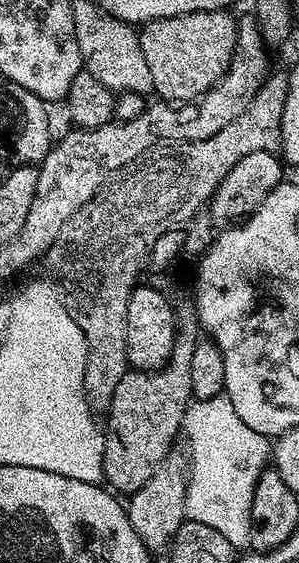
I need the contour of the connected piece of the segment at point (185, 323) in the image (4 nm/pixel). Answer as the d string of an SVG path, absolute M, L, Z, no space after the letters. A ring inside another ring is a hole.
M177 310L176 340L167 365L156 371L129 369L122 381L118 381L118 389L114 389L112 404L106 412L108 427L104 431L104 479L113 492L125 491L125 496L131 497L138 489L142 489L142 485L146 485L146 481L150 481L150 477L154 477L158 465L162 465L165 457L173 451L175 443L172 442L176 435L181 434L183 415L193 401L190 389L190 356L194 354L194 345L198 345L201 338L202 328L195 310Z

